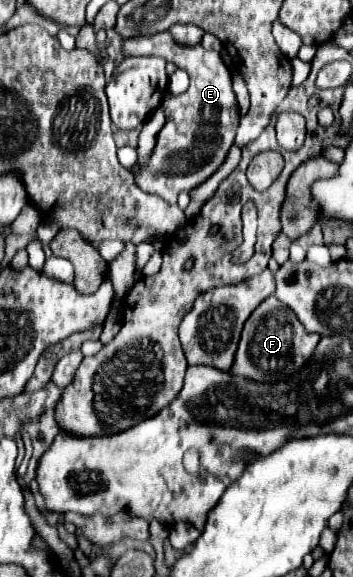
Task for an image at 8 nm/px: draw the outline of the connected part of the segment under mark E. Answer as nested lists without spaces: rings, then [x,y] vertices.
[[[160,32],[144,38],[122,40],[124,56],[164,56],[190,76],[190,88],[184,94],[166,98],[166,124],[156,138],[154,152],[144,170],[136,170],[136,184],[148,194],[162,196],[166,202],[176,202],[182,190],[192,190],[212,176],[226,160],[234,134],[240,124],[238,102],[232,90],[230,70],[214,50],[204,50],[200,44],[184,46],[172,40],[170,32]]]

